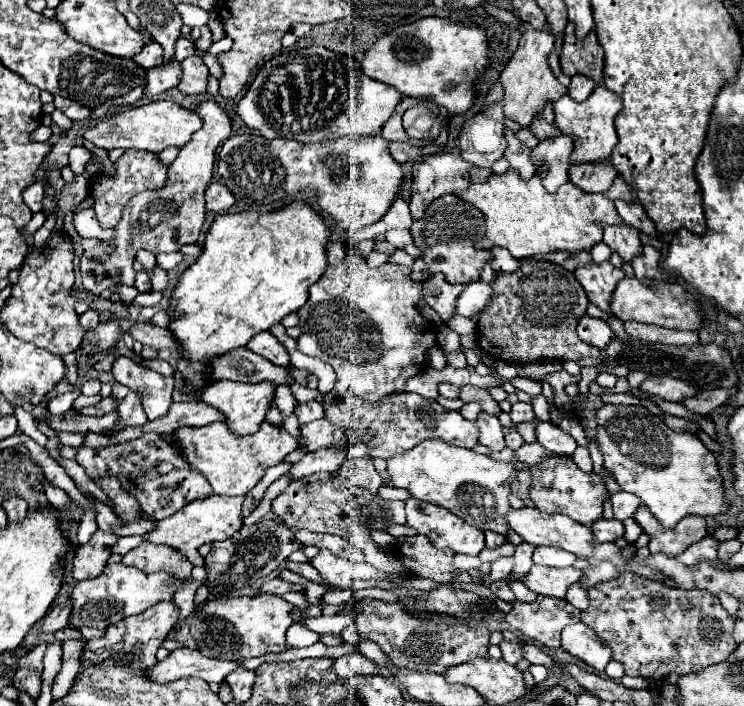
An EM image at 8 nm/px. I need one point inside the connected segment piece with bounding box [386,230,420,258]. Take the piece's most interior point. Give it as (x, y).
(401, 239)

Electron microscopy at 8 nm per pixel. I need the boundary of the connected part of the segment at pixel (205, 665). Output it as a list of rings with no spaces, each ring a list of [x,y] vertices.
[[[178,648],[172,650],[164,662],[158,662],[152,670],[148,670],[148,676],[152,676],[156,682],[172,682],[182,676],[204,678],[206,682],[222,682],[236,668],[242,666],[232,660],[206,658],[192,648]]]

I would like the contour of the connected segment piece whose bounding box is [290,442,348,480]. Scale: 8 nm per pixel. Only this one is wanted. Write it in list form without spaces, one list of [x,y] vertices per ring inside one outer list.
[[[348,444],[344,446],[332,446],[332,450],[316,450],[314,454],[306,454],[300,462],[292,464],[290,474],[294,480],[304,478],[314,472],[326,472],[326,470],[338,470],[342,462],[348,456]]]

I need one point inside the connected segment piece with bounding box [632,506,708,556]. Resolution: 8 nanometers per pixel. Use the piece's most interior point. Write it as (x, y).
(663, 540)

